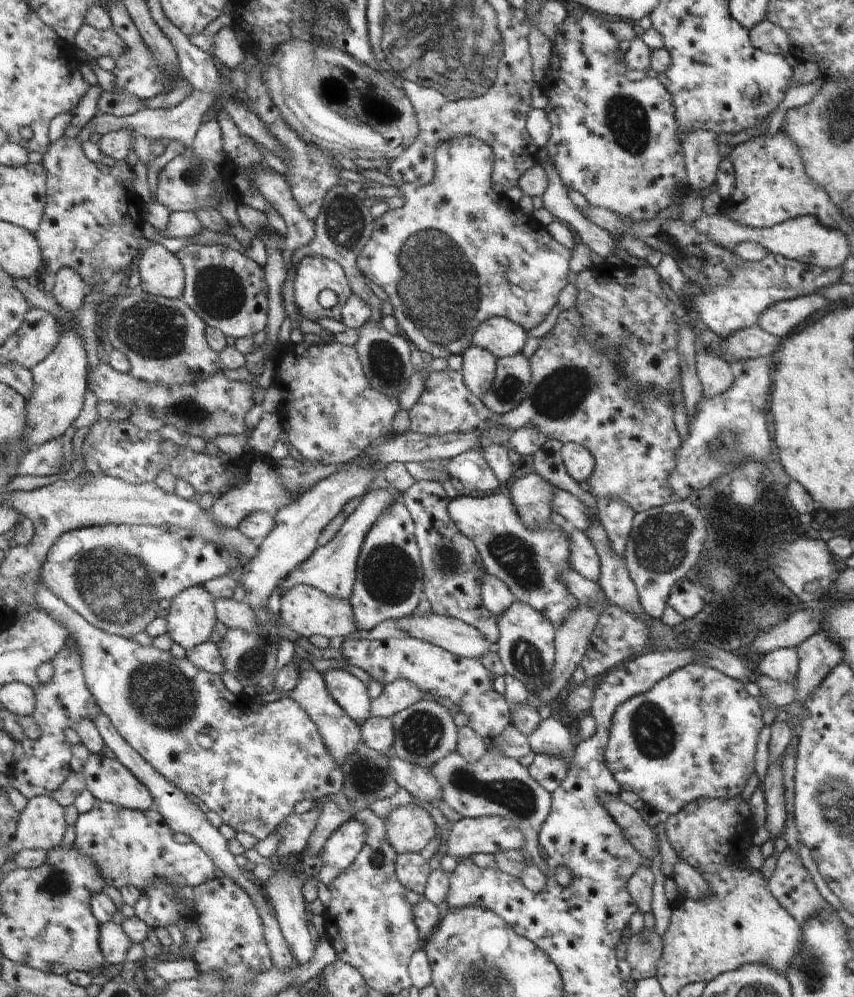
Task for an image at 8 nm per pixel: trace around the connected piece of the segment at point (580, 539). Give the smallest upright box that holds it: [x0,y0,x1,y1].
[569,528,601,582]

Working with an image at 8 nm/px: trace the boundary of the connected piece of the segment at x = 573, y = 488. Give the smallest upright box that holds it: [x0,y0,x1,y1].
[535,440,597,508]

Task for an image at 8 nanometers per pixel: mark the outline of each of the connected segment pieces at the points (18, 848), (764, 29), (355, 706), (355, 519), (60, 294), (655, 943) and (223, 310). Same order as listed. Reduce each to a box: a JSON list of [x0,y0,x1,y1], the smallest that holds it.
[[11,796,69,860],[749,20,791,56],[325,670,373,726],[281,482,407,600],[51,268,87,318],[625,932,661,980],[177,246,269,340]]

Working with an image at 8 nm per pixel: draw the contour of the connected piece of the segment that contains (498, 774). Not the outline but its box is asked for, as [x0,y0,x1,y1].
[429,750,553,874]

